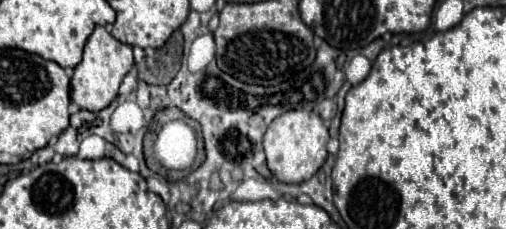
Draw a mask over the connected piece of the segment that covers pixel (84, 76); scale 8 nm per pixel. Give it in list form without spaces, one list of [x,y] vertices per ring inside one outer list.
[[[96,26],[96,30],[92,32],[84,46],[82,62],[74,68],[74,90],[70,90],[72,102],[90,112],[104,110],[106,106],[110,106],[112,100],[118,98],[118,88],[132,66],[134,66],[132,48],[128,44],[118,42],[104,26]]]

